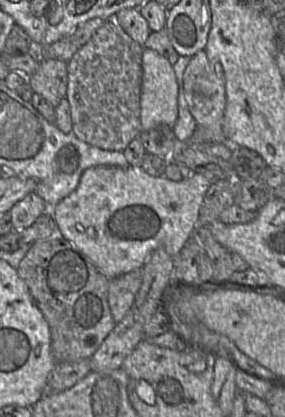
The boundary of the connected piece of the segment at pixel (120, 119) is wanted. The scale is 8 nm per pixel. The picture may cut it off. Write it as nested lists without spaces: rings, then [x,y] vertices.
[[[114,20],[106,22],[98,28],[91,38],[68,61],[68,86],[66,98],[71,108],[72,132],[81,141],[103,150],[123,151],[129,143],[139,137],[142,130],[141,124],[141,88],[142,88],[142,53],[144,47],[133,40]]]

